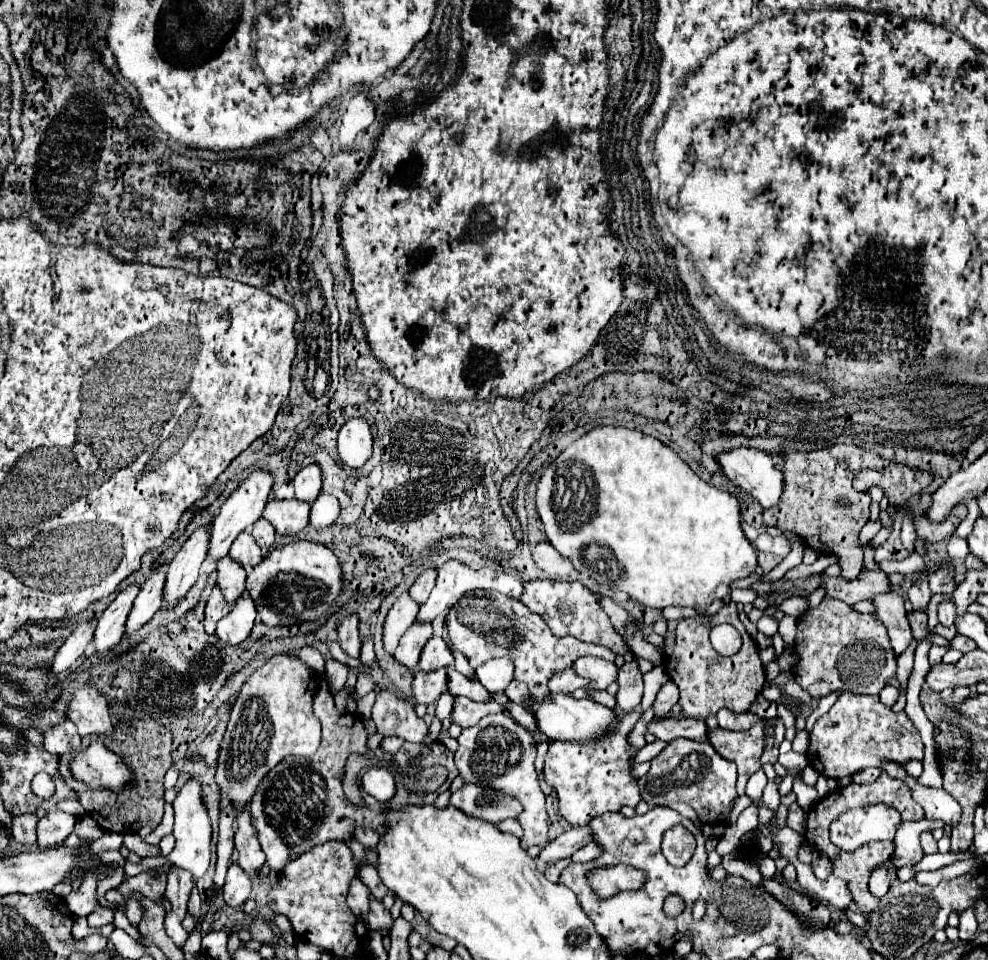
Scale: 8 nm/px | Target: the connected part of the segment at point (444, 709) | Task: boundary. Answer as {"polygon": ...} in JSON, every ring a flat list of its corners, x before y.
{"polygon":[[442,693,440,699,438,699,438,707,436,707,436,717,440,717,442,721,452,713,452,703,454,703,454,697,450,693]]}

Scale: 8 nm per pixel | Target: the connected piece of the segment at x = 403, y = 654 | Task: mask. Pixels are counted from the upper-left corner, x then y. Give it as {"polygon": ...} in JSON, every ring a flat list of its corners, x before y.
{"polygon":[[414,621,414,625,408,629,408,633,404,633,404,637,400,637,400,643,396,647,396,661,400,661,406,667,416,667,422,647,426,645,426,641,432,637,432,625,430,623,422,623,422,621]]}

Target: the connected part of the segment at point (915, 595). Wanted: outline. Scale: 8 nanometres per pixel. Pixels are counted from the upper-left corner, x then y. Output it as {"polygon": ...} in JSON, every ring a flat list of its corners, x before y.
{"polygon":[[920,579,916,581,910,589,908,589,908,599,910,603,920,609,920,607,926,607,928,601,930,601,932,593,930,593,930,587,928,587,928,579]]}

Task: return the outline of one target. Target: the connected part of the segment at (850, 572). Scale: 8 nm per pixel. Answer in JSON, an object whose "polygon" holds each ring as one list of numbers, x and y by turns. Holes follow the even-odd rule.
{"polygon":[[838,443,838,445,830,445,818,451,792,451,792,449,784,449,780,453,780,463,776,463,776,467,784,473,784,497,780,497,780,505,766,509,762,513,764,523,766,525,776,525,780,531,792,531,796,535,800,535,804,539,804,543,812,549,820,549,820,551,830,551,836,553,841,567,840,577,842,579,854,579,858,571,862,571,864,567,864,559,862,559,862,545,860,545,860,529,866,525,866,521,870,519,868,507,870,507,870,495,868,493,858,493,852,487,852,479,858,471,870,467,870,469,882,469,884,461,878,453,874,451,866,451,858,445,846,445,846,443],[838,497,846,497,850,501,848,507,840,507,836,503]]}

